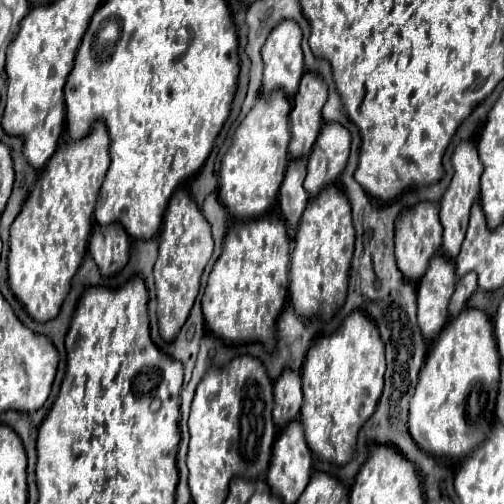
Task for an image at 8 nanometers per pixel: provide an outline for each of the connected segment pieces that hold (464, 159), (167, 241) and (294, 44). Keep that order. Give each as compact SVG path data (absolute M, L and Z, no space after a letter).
M463 141L455 153L453 153L453 169L455 169L455 175L451 179L451 185L449 189L445 191L443 199L441 199L441 225L443 225L443 243L441 243L441 249L443 249L443 255L451 261L455 261L457 253L459 253L459 247L463 243L463 237L465 237L465 229L467 229L467 221L469 221L469 211L471 211L471 205L477 201L479 197L479 179L481 179L481 173L483 173L483 163L479 161L479 155L477 155L477 147L473 141Z
M179 189L167 207L165 223L157 237L159 243L159 257L155 263L155 285L157 285L157 315L159 315L159 333L161 337L171 343L177 333L181 331L193 301L199 293L199 281L207 261L213 255L213 239L211 227L203 213L199 213L197 205L191 201L189 193Z
M295 21L279 23L263 45L263 95L281 89L285 95L295 95L305 73L301 51L301 29Z

